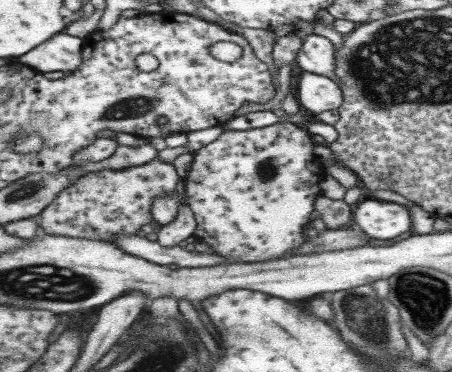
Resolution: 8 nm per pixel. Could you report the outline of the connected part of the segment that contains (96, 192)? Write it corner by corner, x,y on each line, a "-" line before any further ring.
158,155
154,160
132,168
87,172
61,190
56,199
42,210
39,230
49,235
99,241
114,239
122,233
134,235
141,226
154,220
154,198
175,192
179,180
174,165
160,160

